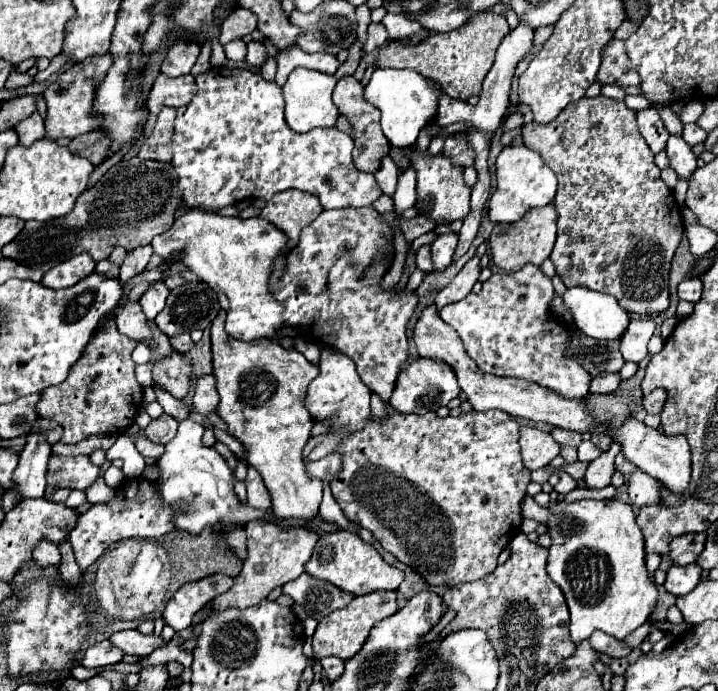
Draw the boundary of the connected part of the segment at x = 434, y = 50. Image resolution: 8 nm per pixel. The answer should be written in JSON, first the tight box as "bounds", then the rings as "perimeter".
{"bounds":[375,10,509,100],"perimeter":[[[485,10],[477,16],[471,16],[471,20],[461,28],[445,34],[431,34],[419,44],[403,44],[395,40],[387,42],[387,46],[381,48],[375,58],[375,68],[409,68],[421,72],[425,78],[437,82],[447,96],[455,100],[467,100],[469,96],[481,92],[481,82],[493,66],[495,50],[507,34],[509,26],[505,16]]]}

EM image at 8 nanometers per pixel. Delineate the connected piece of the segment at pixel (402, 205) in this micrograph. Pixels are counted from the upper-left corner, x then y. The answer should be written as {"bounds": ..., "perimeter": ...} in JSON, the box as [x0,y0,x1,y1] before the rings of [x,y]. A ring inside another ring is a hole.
{"bounds":[393,166,417,222],"perimeter":[[[411,166],[399,174],[397,190],[393,194],[393,200],[395,200],[397,222],[401,222],[403,220],[401,212],[415,206],[415,200],[417,200],[417,194],[415,194],[415,170]]]}

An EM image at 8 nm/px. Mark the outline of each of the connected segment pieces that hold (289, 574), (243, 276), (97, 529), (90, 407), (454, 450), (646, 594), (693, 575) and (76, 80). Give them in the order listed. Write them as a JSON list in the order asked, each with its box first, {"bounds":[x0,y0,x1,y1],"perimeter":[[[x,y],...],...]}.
[{"bounds":[213,520,319,610],"perimeter":[[[251,520],[245,524],[245,534],[247,534],[248,555],[243,563],[243,570],[239,576],[235,576],[233,588],[229,588],[229,592],[213,600],[213,610],[223,610],[229,606],[249,608],[267,598],[267,594],[275,586],[283,586],[293,578],[297,578],[303,572],[305,564],[309,562],[319,538],[315,532],[309,532],[301,526],[277,526],[265,520]]]},{"bounds":[151,208,287,342],"perimeter":[[[191,208],[183,216],[175,218],[167,232],[155,236],[151,246],[165,262],[187,266],[217,292],[219,304],[227,312],[225,330],[229,336],[251,342],[273,338],[275,330],[281,328],[283,306],[277,304],[269,292],[267,278],[275,256],[287,246],[287,236],[271,222],[263,218],[227,218],[215,212]]]},{"bounds":[69,478,175,570],"perimeter":[[[125,478],[117,486],[117,494],[109,504],[95,504],[89,512],[79,516],[77,526],[69,536],[77,564],[81,570],[89,568],[105,548],[123,538],[161,538],[175,528],[171,524],[171,514],[171,508],[161,502],[161,496],[157,496],[153,482],[145,478]]]},{"bounds":[37,318,143,444],"perimeter":[[[109,318],[93,334],[65,382],[41,392],[37,414],[61,424],[63,444],[77,444],[95,434],[123,434],[135,422],[137,412],[143,408],[143,388],[135,378],[135,362],[131,360],[135,346],[137,342],[117,332]]]},{"bounds":[331,408,531,586],"perimeter":[[[389,408],[385,418],[369,418],[361,432],[353,432],[353,436],[347,436],[337,446],[337,452],[343,454],[343,468],[333,478],[331,492],[333,492],[333,498],[337,500],[337,504],[341,506],[341,510],[345,512],[345,516],[351,522],[357,522],[359,526],[371,530],[375,540],[383,546],[383,550],[391,552],[399,562],[417,570],[431,586],[439,586],[439,584],[457,586],[463,582],[475,582],[479,578],[489,576],[497,568],[497,558],[499,558],[501,550],[507,548],[509,542],[513,540],[513,536],[517,536],[521,532],[521,522],[523,522],[521,502],[525,498],[525,488],[531,482],[531,478],[529,478],[529,470],[521,462],[519,424],[501,410],[487,410],[487,412],[473,410],[473,412],[461,414],[457,418],[453,418],[453,416],[439,418],[437,414],[425,414],[425,416],[401,414],[401,412],[395,412]]]},{"bounds":[547,500,657,644],"perimeter":[[[555,500],[549,504],[549,510],[553,514],[547,522],[547,528],[553,544],[549,548],[547,572],[551,580],[563,590],[563,596],[567,600],[571,612],[569,630],[573,644],[581,644],[591,636],[593,630],[601,630],[617,640],[623,640],[627,634],[645,624],[657,606],[657,588],[645,570],[643,534],[635,524],[631,506],[619,500],[579,500],[573,504]]]},{"bounds":[663,564,701,596],"perimeter":[[[673,564],[667,570],[667,580],[663,586],[673,596],[687,596],[699,584],[699,580],[701,580],[701,568],[697,564],[689,564],[689,566]]]},{"bounds":[43,54,113,140],"perimeter":[[[105,54],[87,58],[79,64],[74,64],[70,69],[62,73],[53,84],[47,86],[43,92],[43,98],[47,102],[47,120],[45,120],[45,130],[47,138],[57,140],[57,138],[75,138],[79,134],[85,134],[89,130],[95,130],[101,126],[103,116],[95,114],[93,110],[93,100],[97,94],[97,86],[105,78],[107,70],[113,66],[113,56]]]}]

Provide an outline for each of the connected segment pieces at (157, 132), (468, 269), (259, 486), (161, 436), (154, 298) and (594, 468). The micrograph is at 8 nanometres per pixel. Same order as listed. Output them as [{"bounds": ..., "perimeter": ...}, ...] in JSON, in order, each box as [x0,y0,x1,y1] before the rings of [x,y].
[{"bounds":[139,108,175,162],"perimeter":[[[163,108],[159,112],[151,136],[147,136],[147,140],[139,148],[139,158],[157,160],[157,162],[171,162],[173,120],[175,120],[173,108]]]},{"bounds":[435,256,481,310],"perimeter":[[[473,256],[473,258],[461,268],[461,272],[453,278],[453,282],[451,282],[449,286],[445,286],[445,288],[437,294],[437,298],[435,298],[437,310],[441,310],[443,306],[447,306],[447,304],[451,304],[451,302],[463,300],[463,298],[471,292],[473,284],[477,282],[479,272],[481,272],[481,268],[479,268],[479,256]]]},{"bounds":[245,466,271,510],"perimeter":[[[253,466],[247,470],[245,486],[247,486],[247,504],[249,504],[249,506],[253,506],[253,508],[257,508],[257,510],[269,510],[269,508],[271,508],[269,492],[267,492],[261,476],[255,472]]]},{"bounds":[145,414,177,444],"perimeter":[[[161,414],[159,418],[151,420],[149,426],[145,428],[147,438],[161,444],[167,444],[175,436],[175,432],[177,432],[177,420],[169,414]]]},{"bounds":[139,282,169,320],"perimeter":[[[163,282],[161,284],[153,284],[153,288],[147,288],[147,292],[139,300],[147,320],[153,320],[163,310],[167,296],[169,296],[169,288]]]},{"bounds":[585,442,621,488],"perimeter":[[[617,442],[611,444],[611,448],[607,452],[603,452],[597,460],[593,460],[585,472],[585,484],[589,488],[605,488],[609,486],[611,482],[611,476],[613,476],[613,458],[615,454],[621,450],[621,446]]]}]

